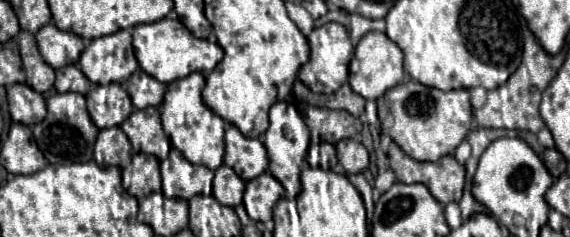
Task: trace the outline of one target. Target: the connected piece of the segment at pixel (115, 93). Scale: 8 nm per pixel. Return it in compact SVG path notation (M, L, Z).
M120 83L94 85L86 95L88 113L98 129L116 127L132 113L132 101Z

